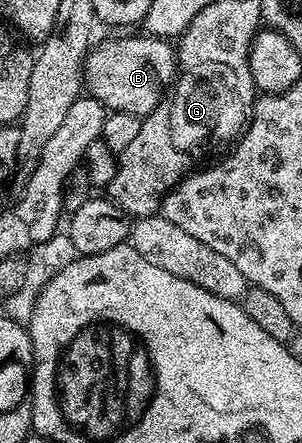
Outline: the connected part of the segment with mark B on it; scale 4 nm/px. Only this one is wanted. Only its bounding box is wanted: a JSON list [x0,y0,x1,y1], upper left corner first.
[82,33,178,116]

